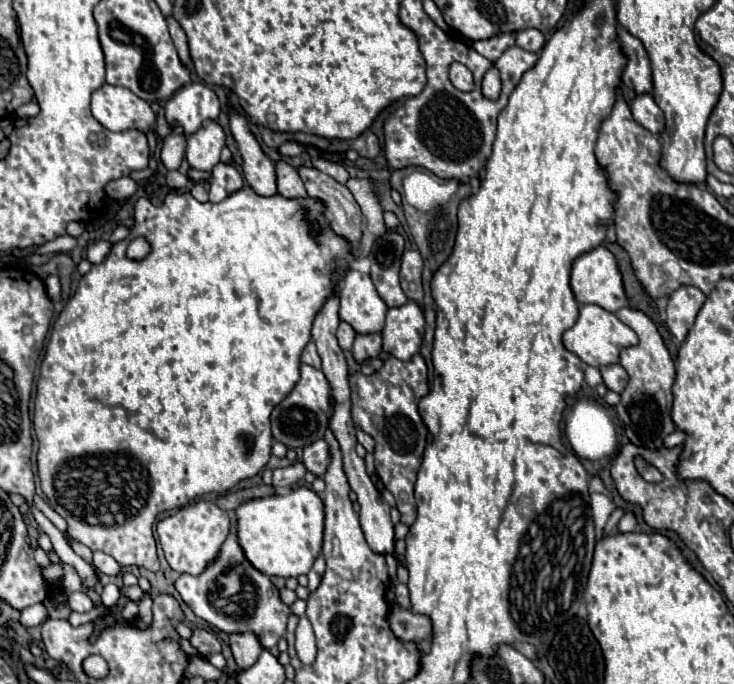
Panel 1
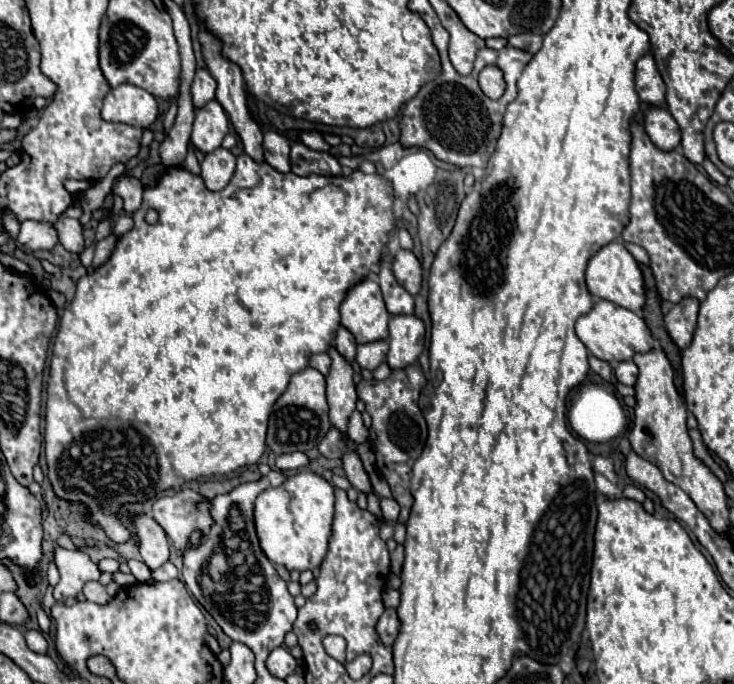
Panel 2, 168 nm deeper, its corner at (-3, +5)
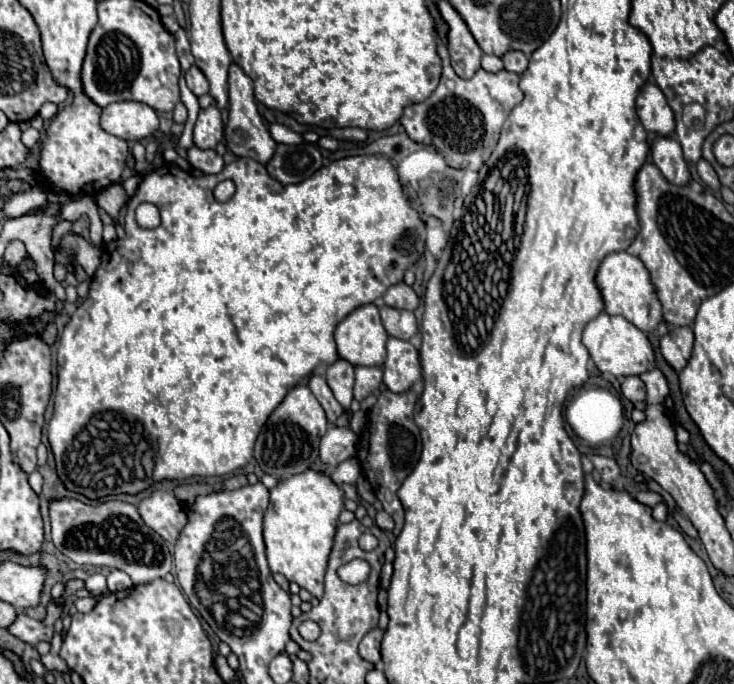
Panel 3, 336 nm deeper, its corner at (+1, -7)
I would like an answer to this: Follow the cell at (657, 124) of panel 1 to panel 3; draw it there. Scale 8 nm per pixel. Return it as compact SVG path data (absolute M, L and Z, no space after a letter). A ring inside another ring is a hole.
M658 138L652 144L652 162L660 168L670 184L688 184L690 172L676 138Z

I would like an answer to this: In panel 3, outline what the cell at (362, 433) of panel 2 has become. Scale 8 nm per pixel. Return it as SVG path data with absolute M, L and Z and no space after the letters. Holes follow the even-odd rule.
M336 360L326 370L326 382L330 390L334 392L334 398L342 404L342 408L350 414L350 402L352 402L352 386L354 386L354 366L346 360Z

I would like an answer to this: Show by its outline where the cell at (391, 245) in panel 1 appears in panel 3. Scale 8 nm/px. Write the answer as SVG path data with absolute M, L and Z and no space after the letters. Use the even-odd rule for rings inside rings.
M382 306L380 316L382 316L382 324L384 324L388 336L394 336L400 340L410 340L414 334L418 334L418 322L416 322L414 312Z

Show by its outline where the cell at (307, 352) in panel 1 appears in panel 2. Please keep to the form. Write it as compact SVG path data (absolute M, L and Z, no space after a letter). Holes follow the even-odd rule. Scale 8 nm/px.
M322 352L322 354L314 354L314 356L310 356L310 366L316 368L318 372L322 372L322 374L326 376L328 370L330 370L330 356L328 356L326 352Z

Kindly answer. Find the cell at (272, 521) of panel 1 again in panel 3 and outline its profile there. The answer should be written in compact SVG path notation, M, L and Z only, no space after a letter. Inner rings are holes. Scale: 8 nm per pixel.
M308 468L298 476L278 480L278 484L270 490L270 506L264 514L264 542L272 572L284 574L290 582L306 588L312 596L322 598L328 556L342 508L344 490L324 472Z

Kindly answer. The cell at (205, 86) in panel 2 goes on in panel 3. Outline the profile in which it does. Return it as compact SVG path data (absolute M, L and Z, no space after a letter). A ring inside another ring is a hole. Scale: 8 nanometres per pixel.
M194 64L186 74L184 74L184 78L186 78L186 84L188 84L188 88L196 94L196 96L202 96L202 94L208 94L208 90L210 90L210 84L208 84L208 78L204 76L204 72Z

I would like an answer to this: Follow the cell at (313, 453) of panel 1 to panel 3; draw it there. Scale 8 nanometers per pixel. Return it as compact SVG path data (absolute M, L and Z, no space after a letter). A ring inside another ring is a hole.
M330 426L326 436L320 442L320 460L324 464L336 466L356 456L356 446L358 446L358 436L352 432L350 426L344 428Z

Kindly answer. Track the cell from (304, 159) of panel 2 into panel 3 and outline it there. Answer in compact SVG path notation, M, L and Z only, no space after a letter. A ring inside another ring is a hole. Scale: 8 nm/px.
M302 142L298 146L278 144L274 156L266 164L266 172L280 184L298 184L300 180L312 176L322 166L322 156L316 144ZM298 152L304 152L298 160Z

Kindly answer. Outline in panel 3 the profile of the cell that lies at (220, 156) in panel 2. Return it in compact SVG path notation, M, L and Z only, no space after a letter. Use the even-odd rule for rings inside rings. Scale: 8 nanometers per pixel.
M192 146L192 148L188 148L186 158L194 168L198 168L206 174L218 174L224 168L222 156L216 154L216 150L200 150L200 148Z

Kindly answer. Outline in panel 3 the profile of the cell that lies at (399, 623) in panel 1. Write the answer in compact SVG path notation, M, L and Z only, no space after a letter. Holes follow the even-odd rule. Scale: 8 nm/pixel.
M374 628L374 630L370 630L362 638L362 642L360 642L360 656L364 660L368 660L372 664L378 664L378 660L380 660L380 654L378 654L378 638L382 640L382 636L384 636L384 632L380 628Z

